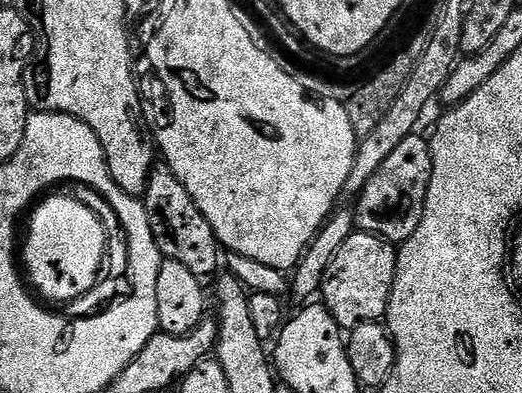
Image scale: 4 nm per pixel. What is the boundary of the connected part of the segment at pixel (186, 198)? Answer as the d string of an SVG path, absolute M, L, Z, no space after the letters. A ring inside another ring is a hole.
M158 162L151 169L143 202L147 221L151 225L151 237L155 237L155 245L159 245L162 256L171 261L179 261L179 265L185 266L196 279L212 280L222 266L223 248L211 225L207 225L207 217L203 217L199 205L195 205L191 193L187 193L179 177L175 177L165 162Z

